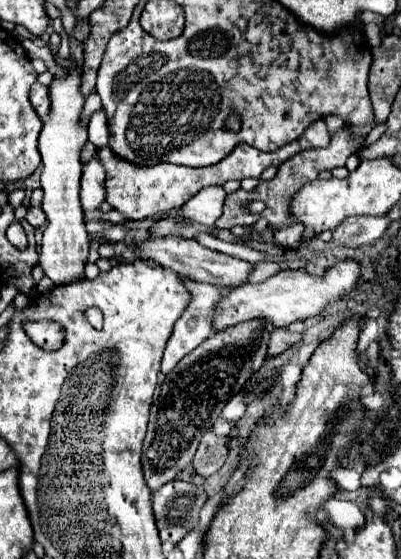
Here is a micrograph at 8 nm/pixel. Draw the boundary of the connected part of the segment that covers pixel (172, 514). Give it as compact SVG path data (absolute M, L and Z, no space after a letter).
M175 479L153 493L153 513L163 543L179 543L199 523L199 511L207 495L203 487Z

